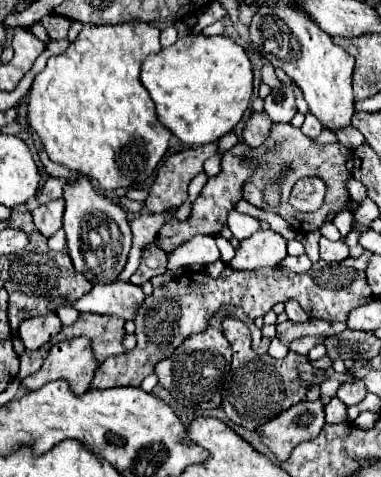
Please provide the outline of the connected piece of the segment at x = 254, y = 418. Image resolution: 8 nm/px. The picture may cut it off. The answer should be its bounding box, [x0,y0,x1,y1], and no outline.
[222,318,314,430]

